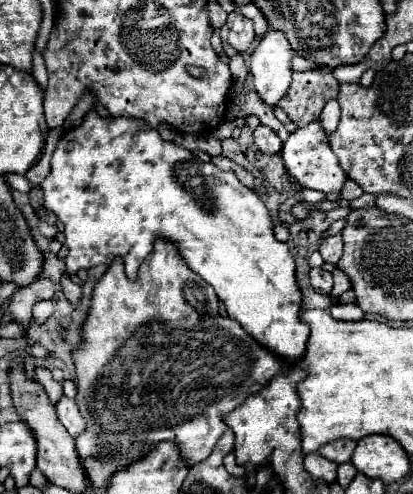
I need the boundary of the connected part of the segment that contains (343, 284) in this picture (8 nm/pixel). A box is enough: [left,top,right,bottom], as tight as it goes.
[330,267,350,299]

